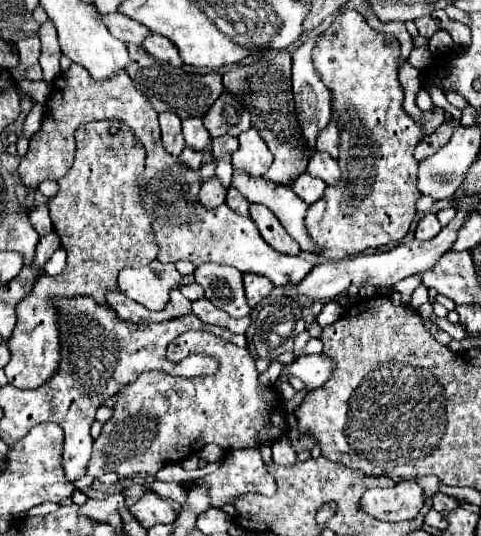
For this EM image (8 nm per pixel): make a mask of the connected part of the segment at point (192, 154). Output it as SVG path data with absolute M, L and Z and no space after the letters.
M185 147L179 158L190 169L199 169L201 167L202 155L192 148Z

